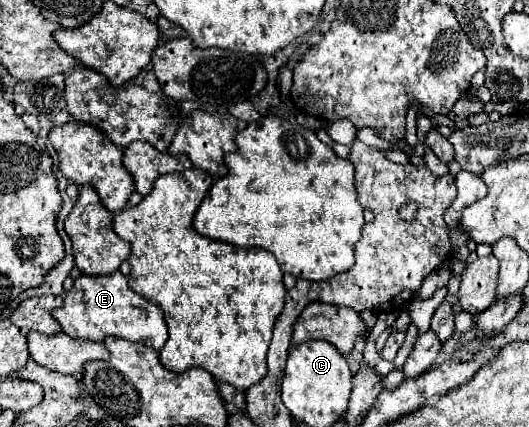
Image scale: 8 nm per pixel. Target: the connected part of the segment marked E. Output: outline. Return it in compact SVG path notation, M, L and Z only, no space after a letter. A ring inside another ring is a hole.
M121 271L99 277L81 275L79 279L75 279L71 291L65 295L63 307L53 309L51 313L61 323L63 333L87 341L103 341L107 335L117 335L127 341L151 345L155 351L159 351L169 337L163 311L157 307L155 301L137 295L129 287L127 277Z

